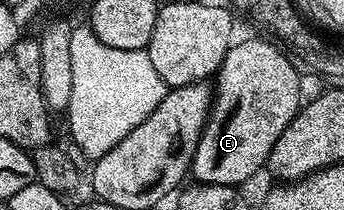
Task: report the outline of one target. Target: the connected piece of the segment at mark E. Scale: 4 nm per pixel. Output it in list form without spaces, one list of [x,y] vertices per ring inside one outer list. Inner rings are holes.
[[[253,37],[250,41],[240,41],[229,46],[227,55],[215,74],[213,104],[209,106],[209,117],[205,120],[201,138],[195,147],[191,173],[203,185],[241,187],[244,186],[244,181],[251,180],[260,169],[264,170],[279,135],[287,131],[291,119],[295,119],[303,104],[301,77],[297,74],[296,67],[289,62],[290,54],[272,40],[260,41]]]

